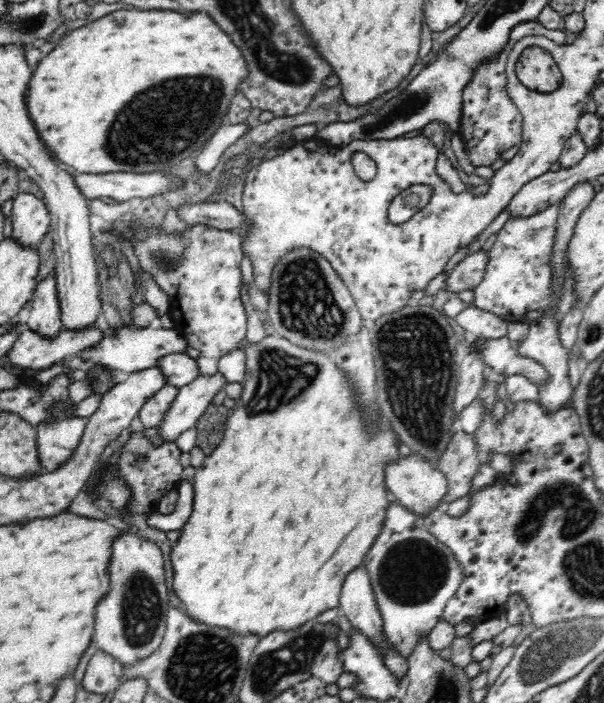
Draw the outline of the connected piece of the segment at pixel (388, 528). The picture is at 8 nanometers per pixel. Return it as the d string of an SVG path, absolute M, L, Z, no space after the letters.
M390 498L383 515L384 520L379 533L361 564L368 571L373 595L383 622L380 629L383 644L389 644L395 654L408 660L414 648L427 638L438 622L443 621L445 606L464 580L464 569L462 569L462 563L454 556L454 551L448 545L438 541L438 538L426 528L424 519L414 515L396 499Z

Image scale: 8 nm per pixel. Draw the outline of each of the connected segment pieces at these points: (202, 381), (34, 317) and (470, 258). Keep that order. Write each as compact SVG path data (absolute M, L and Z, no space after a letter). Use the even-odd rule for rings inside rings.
M218 372L214 376L198 376L188 384L177 387L170 406L155 426L158 438L164 443L173 442L202 416L206 406L212 401L216 390L228 383Z
M53 272L33 292L26 326L40 338L58 338L62 329Z
M484 250L466 256L446 275L443 290L448 293L459 293L462 290L476 288L484 276L486 264L488 264L488 252Z

